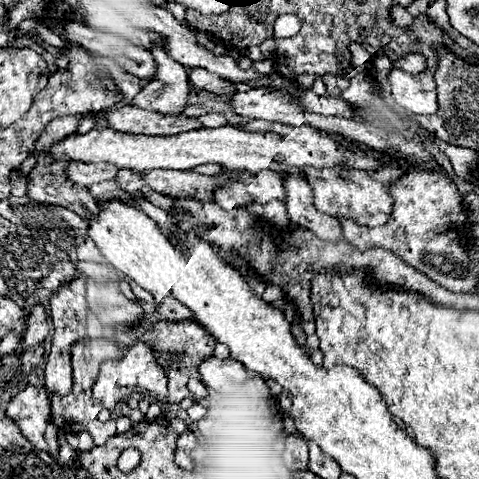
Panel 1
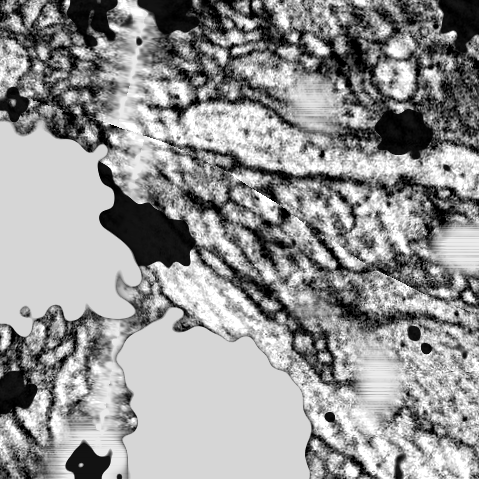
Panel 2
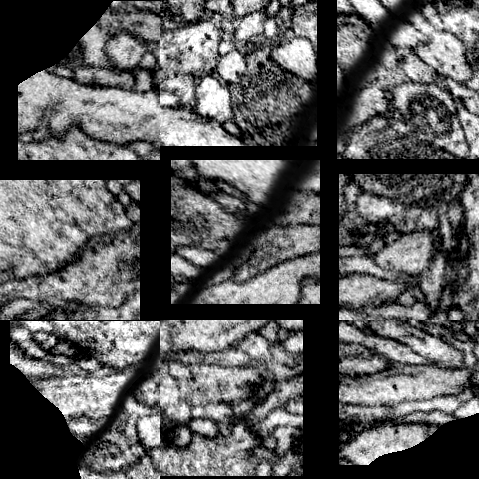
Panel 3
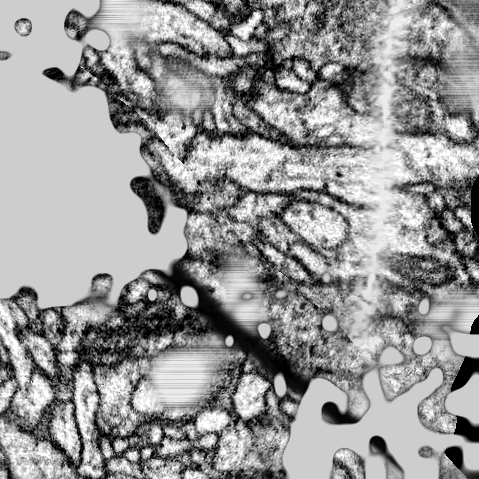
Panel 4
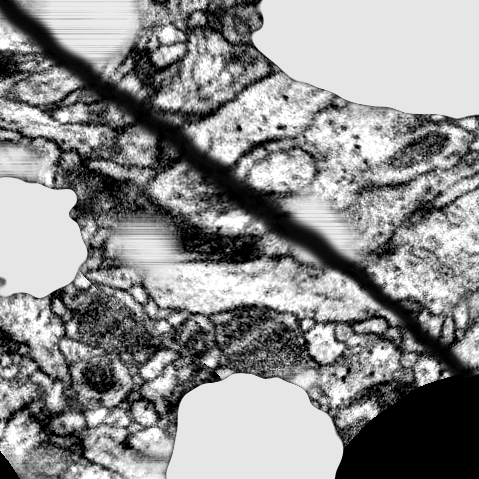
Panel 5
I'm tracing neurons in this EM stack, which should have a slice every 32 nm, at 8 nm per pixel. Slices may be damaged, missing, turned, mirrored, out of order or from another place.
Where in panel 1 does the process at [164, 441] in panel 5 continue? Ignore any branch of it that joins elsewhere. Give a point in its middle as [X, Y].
[2, 308]

